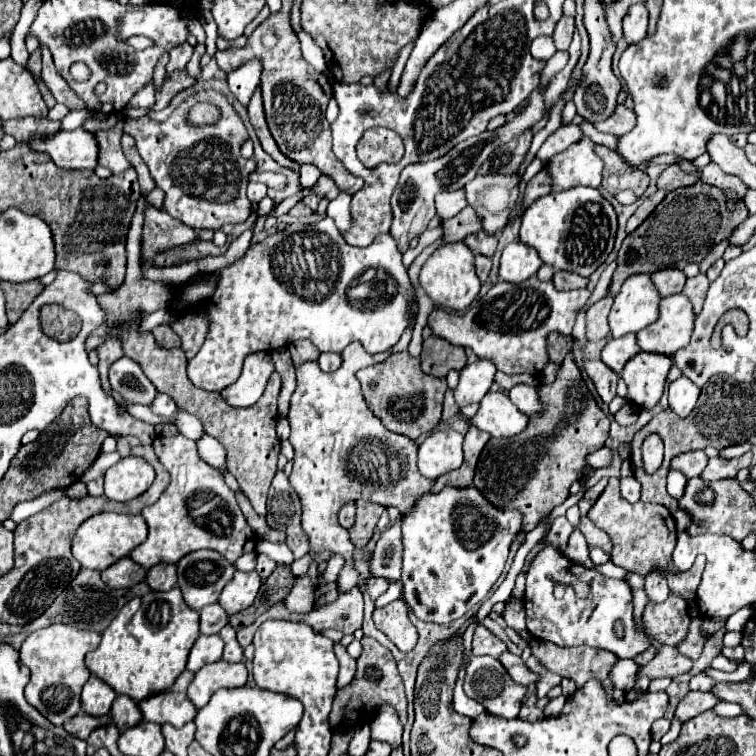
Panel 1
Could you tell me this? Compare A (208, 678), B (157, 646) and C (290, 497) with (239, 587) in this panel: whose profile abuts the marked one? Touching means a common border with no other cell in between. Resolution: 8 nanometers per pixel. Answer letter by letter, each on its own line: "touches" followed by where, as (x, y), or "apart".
A: apart
B: apart
C: apart

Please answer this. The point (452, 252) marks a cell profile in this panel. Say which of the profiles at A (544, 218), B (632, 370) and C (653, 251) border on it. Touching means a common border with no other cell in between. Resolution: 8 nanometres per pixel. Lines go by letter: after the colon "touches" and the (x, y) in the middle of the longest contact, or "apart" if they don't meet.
A: apart
B: apart
C: apart

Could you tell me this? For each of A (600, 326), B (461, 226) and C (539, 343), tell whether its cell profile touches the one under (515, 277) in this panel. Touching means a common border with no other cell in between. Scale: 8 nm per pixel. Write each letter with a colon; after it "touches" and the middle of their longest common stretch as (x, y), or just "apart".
A: apart
B: apart
C: touches (519, 282)

